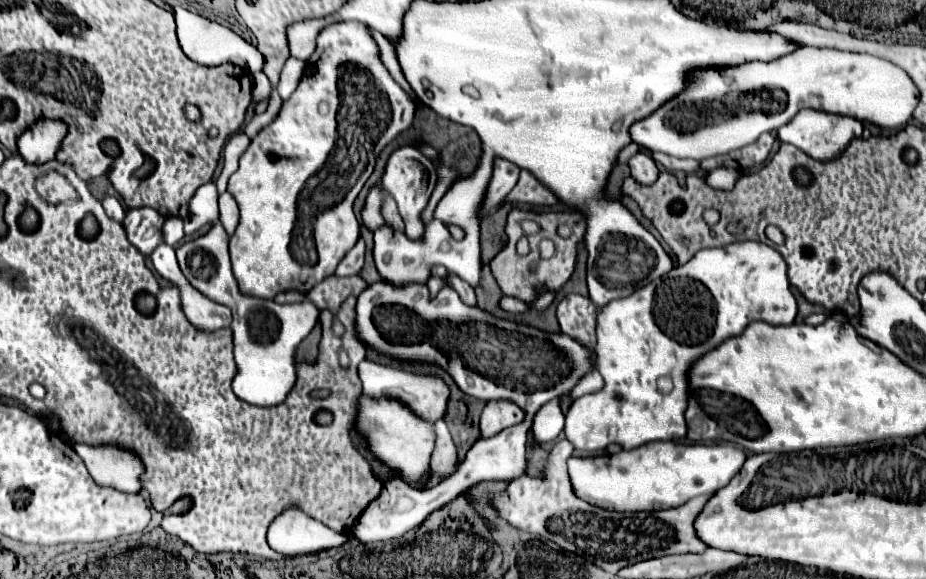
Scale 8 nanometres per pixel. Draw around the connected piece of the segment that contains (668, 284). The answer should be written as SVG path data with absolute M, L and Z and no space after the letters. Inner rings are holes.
M740 241L740 243L732 243L732 245L726 245L726 247L720 247L720 249L702 249L698 251L686 265L680 265L680 267L674 267L670 273L666 273L664 277L656 279L654 283L648 283L646 287L638 289L634 295L628 295L624 299L616 299L612 303L606 303L604 307L600 307L600 313L598 313L598 343L596 343L596 355L598 355L598 371L600 375L604 377L604 389L598 391L598 393L592 393L592 395L584 395L582 399L576 399L572 403L572 407L568 409L566 413L566 427L564 427L564 435L566 439L574 445L576 451L602 451L606 449L610 443L618 443L622 445L624 449L632 449L632 447L640 447L644 443L650 443L650 441L678 441L678 439L684 439L686 437L686 421L684 421L684 411L686 411L686 391L688 391L688 369L690 365L702 357L704 353L708 353L710 349L714 349L716 345L720 345L722 341L734 337L734 335L740 335L746 325L750 321L766 321L770 325L790 325L794 323L794 317L796 317L796 299L790 291L790 283L788 283L788 277L786 277L786 263L782 259L782 255L764 245L764 243L758 243L758 241Z

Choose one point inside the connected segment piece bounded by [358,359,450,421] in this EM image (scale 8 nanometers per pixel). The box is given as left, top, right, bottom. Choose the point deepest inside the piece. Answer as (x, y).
(426, 395)

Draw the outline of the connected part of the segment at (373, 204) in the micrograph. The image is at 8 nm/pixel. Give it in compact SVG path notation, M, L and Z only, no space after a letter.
M372 187L366 197L366 203L362 207L362 223L366 229L376 231L378 227L386 225L386 221L382 217L382 205L384 205L384 197L382 197L380 189Z

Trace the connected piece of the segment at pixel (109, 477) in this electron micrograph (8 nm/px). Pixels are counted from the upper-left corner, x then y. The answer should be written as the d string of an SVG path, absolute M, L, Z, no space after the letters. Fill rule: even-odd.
M76 443L74 449L92 479L102 487L124 493L138 493L142 489L140 475L144 473L144 461L132 455L132 451L124 451L122 447L88 447L82 443Z

